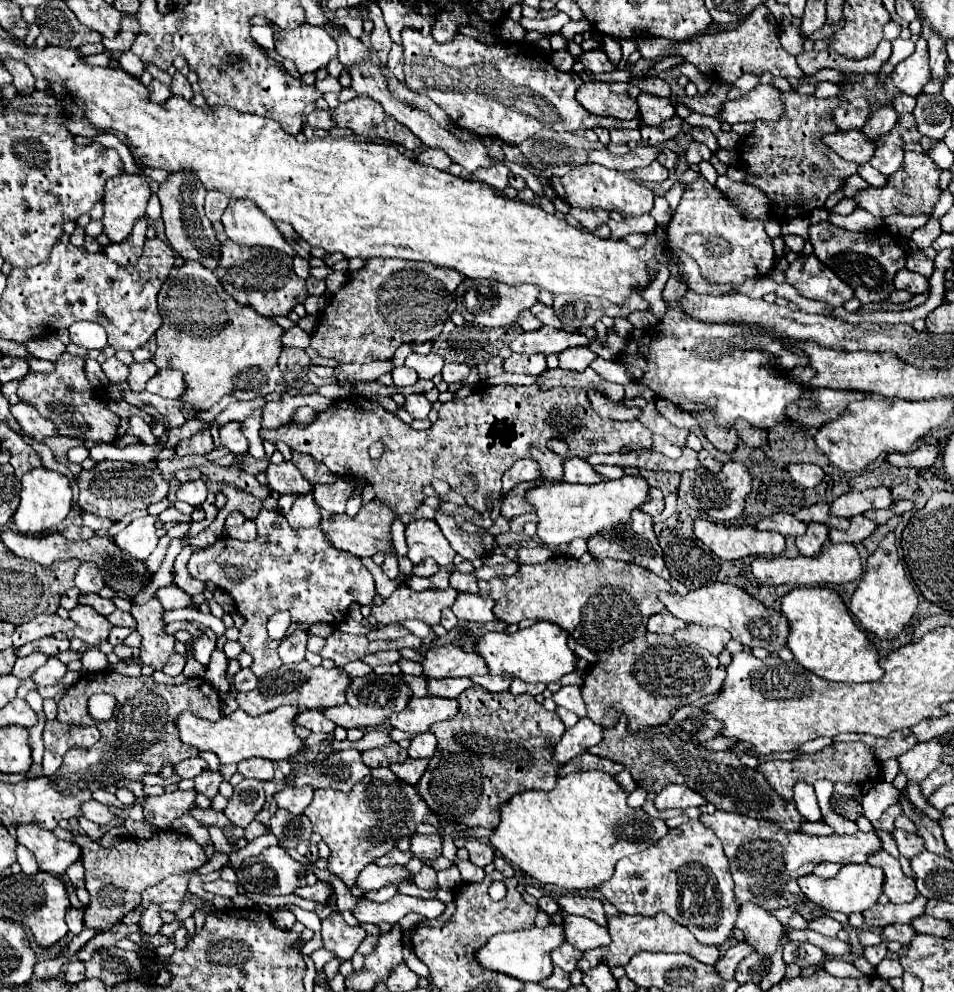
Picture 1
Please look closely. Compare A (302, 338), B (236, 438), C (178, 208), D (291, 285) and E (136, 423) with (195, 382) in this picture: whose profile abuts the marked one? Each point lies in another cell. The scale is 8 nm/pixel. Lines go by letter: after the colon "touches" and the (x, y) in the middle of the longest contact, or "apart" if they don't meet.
A: touches (280, 339)
B: apart
C: touches (200, 263)
D: touches (239, 301)
E: apart

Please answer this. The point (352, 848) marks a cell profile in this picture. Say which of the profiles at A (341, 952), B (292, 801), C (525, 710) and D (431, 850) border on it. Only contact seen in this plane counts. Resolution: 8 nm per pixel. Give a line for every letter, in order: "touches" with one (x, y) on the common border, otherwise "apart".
A: apart
B: touches (310, 802)
C: touches (423, 799)
D: touches (442, 842)

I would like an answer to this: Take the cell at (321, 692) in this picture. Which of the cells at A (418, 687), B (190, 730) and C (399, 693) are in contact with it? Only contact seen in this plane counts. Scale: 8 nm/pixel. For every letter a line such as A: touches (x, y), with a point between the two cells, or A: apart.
A: apart
B: touches (269, 710)
C: touches (344, 696)

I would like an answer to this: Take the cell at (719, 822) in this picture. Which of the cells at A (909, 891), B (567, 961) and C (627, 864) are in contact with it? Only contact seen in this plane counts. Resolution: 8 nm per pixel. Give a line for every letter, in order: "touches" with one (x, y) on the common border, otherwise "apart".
A: touches (872, 852)
B: apart
C: touches (725, 856)

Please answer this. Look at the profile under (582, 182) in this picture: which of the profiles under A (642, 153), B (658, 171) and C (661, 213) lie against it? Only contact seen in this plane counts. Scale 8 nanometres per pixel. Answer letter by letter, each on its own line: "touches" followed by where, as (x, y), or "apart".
A: touches (608, 168)
B: touches (638, 180)
C: touches (653, 205)

